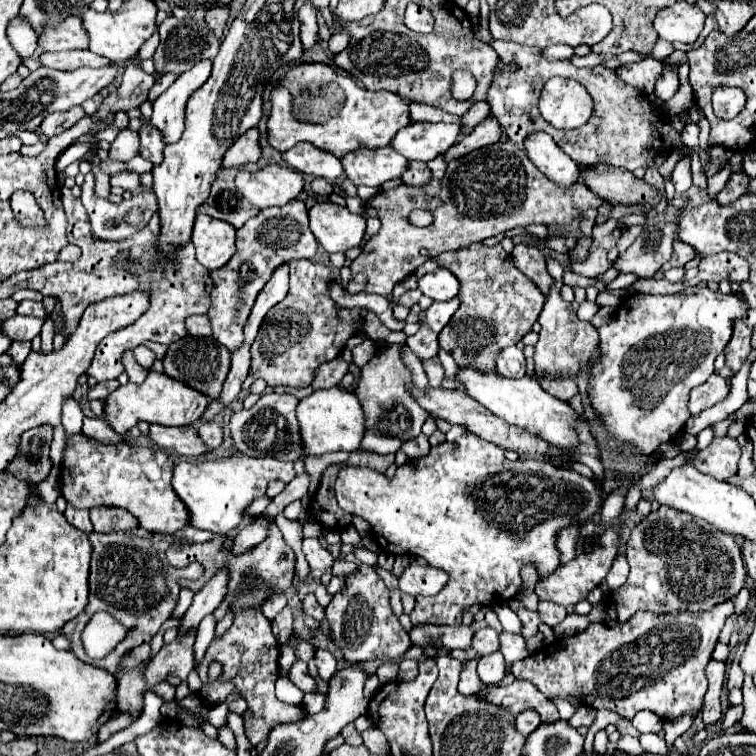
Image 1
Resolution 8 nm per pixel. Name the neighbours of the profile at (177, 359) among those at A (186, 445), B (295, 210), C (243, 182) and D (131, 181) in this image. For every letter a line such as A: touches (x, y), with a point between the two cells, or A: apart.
A: apart
B: touches (221, 343)
C: apart
D: apart

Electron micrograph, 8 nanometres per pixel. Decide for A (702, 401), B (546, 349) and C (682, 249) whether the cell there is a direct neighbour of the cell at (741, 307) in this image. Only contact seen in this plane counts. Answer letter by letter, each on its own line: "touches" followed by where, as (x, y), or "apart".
A: touches (692, 389)
B: touches (599, 347)
C: apart

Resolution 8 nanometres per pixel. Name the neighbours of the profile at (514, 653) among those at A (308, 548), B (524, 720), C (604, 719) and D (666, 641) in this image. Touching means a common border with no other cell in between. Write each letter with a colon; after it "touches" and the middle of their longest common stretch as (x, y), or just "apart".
A: apart
B: apart
C: apart
D: touches (520, 659)

